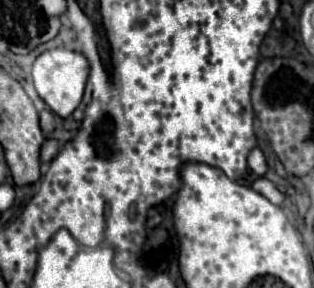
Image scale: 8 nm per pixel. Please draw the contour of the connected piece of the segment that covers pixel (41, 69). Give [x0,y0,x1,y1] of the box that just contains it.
[32,48,90,118]

